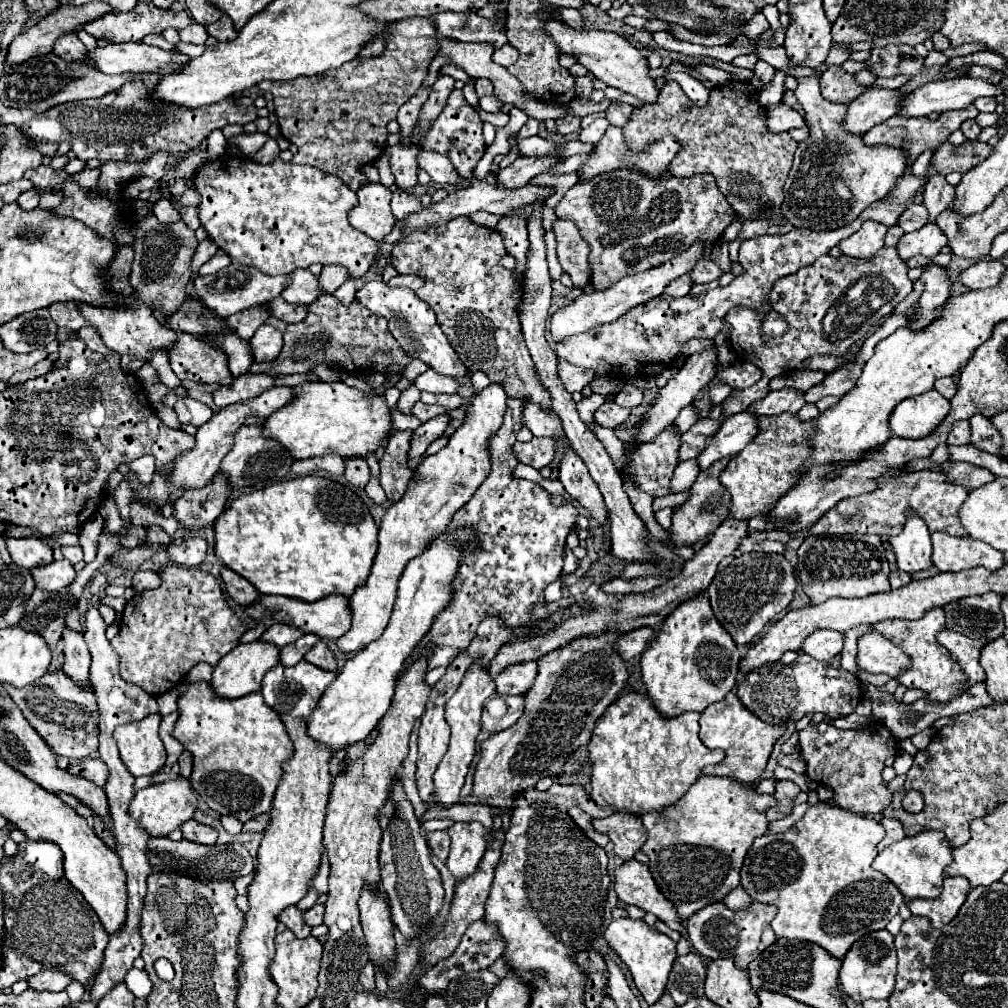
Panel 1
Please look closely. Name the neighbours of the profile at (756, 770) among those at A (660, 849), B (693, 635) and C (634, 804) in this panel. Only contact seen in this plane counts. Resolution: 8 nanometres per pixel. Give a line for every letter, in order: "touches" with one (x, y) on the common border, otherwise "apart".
A: touches (717, 776)
B: touches (718, 700)
C: touches (708, 746)

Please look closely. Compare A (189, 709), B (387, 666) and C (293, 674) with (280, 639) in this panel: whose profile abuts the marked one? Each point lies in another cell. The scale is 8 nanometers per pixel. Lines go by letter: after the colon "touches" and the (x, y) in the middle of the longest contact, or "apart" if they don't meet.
A: apart
B: apart
C: apart

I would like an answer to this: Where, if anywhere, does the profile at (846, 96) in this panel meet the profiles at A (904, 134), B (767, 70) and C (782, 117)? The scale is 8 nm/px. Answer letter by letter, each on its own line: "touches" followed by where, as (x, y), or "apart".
A: apart
B: apart
C: apart

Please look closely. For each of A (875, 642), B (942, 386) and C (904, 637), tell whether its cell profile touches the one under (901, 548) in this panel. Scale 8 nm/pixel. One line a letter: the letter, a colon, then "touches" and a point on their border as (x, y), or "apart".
A: apart
B: apart
C: apart

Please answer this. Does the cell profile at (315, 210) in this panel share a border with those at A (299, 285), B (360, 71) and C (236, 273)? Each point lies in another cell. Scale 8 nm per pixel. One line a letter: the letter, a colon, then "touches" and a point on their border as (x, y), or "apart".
A: touches (298, 268)
B: touches (325, 172)
C: touches (258, 269)

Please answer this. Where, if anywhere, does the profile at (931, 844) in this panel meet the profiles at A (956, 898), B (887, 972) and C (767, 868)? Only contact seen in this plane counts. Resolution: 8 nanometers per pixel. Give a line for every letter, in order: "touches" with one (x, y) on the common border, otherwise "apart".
A: touches (929, 898)
B: apart
C: touches (887, 877)

